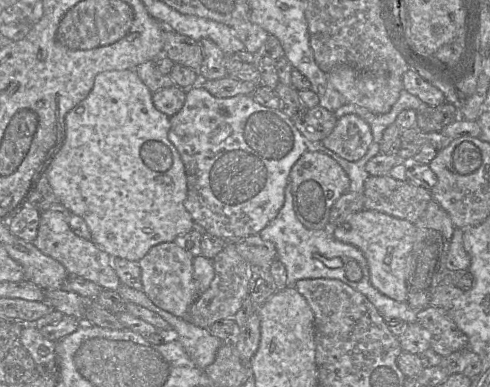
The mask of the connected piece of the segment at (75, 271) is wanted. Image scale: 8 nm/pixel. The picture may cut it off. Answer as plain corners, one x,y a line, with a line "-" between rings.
52,208
40,213
38,234
32,242
42,253
61,263
69,276
77,276
100,285
104,290
117,290
120,280
112,266
112,258
92,241
77,236
66,220
66,210

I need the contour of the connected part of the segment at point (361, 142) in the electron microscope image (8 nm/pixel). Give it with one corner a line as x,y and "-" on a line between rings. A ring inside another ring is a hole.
349,113
337,119
333,131
321,143
340,157
355,162
366,155
373,143
373,135
364,119

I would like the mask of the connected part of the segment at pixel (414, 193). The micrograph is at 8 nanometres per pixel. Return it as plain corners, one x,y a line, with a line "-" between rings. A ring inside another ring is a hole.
390,175
369,176
365,181
365,209
378,211
398,219
416,223
432,200
431,190
418,186
409,180
396,180

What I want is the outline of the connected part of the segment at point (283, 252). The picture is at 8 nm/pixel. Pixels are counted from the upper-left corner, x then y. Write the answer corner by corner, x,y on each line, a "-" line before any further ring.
288,183
285,187
285,200
278,215
263,229
260,231
260,236
263,240
272,242
277,250
277,259
283,263
287,273
287,286
295,287
295,283
301,279
336,279
340,280
354,290
363,294
367,299
376,307
378,312
387,319
398,319
406,322
407,324
417,321
418,312
413,310
407,302
398,302
393,300
382,293
380,293
370,281
370,271
367,260
363,252
347,243
338,241
333,236
333,228
326,228
323,230
310,230
307,229
296,217
293,205
293,197
291,192
291,186

